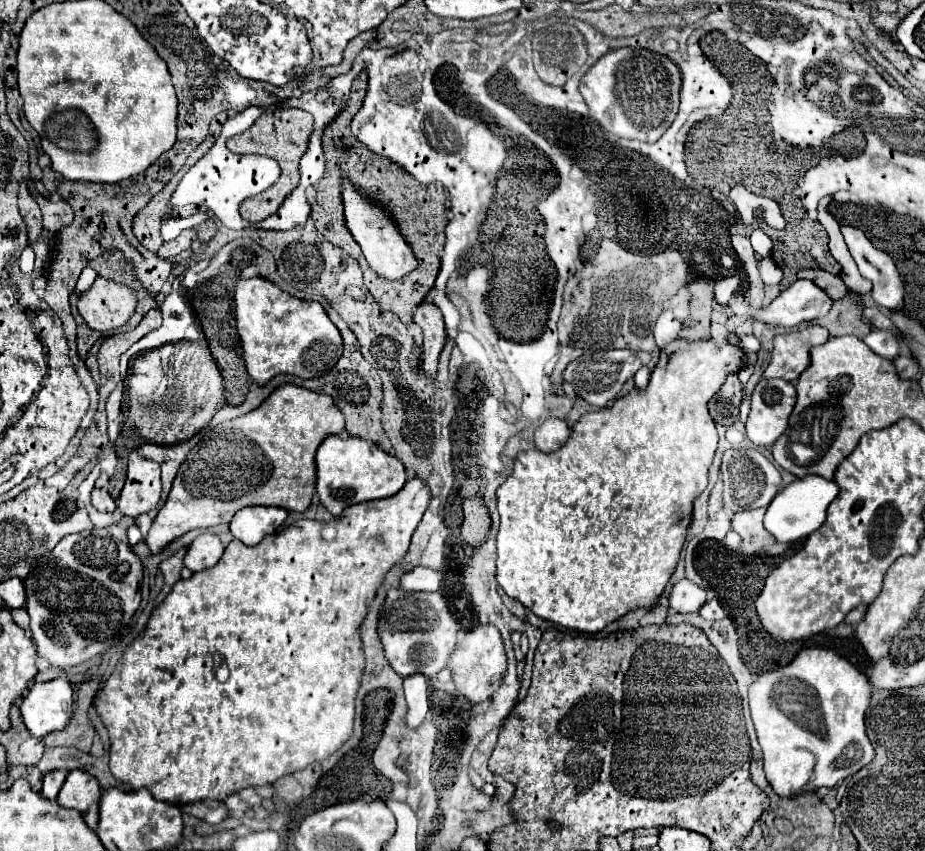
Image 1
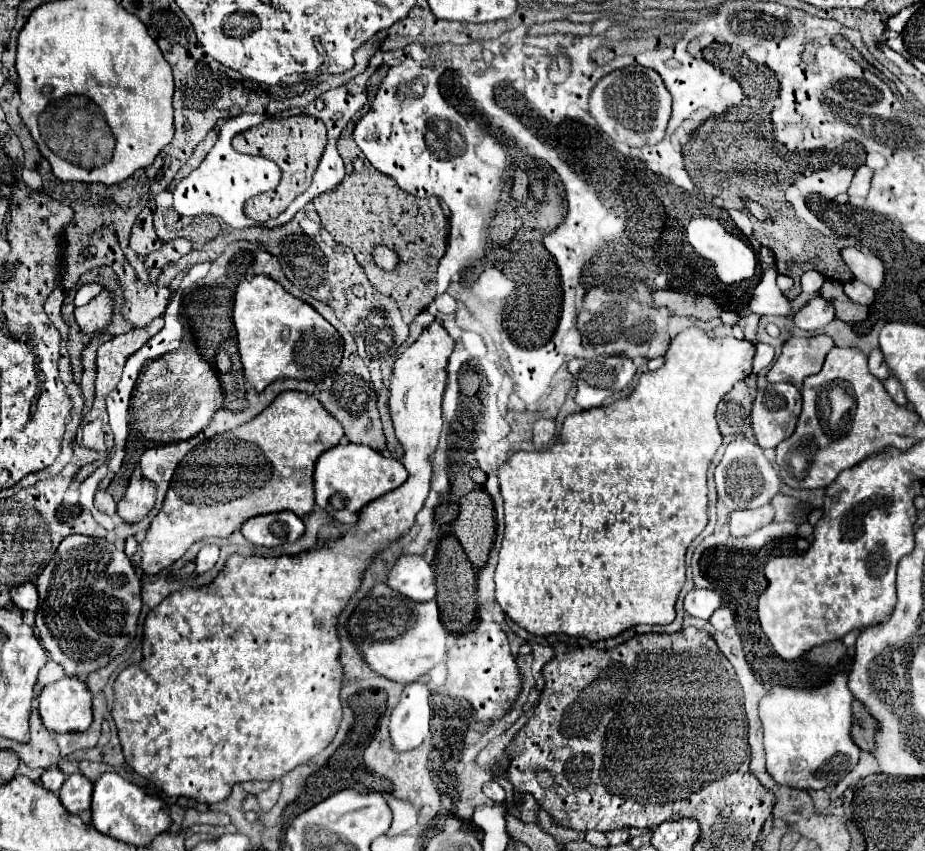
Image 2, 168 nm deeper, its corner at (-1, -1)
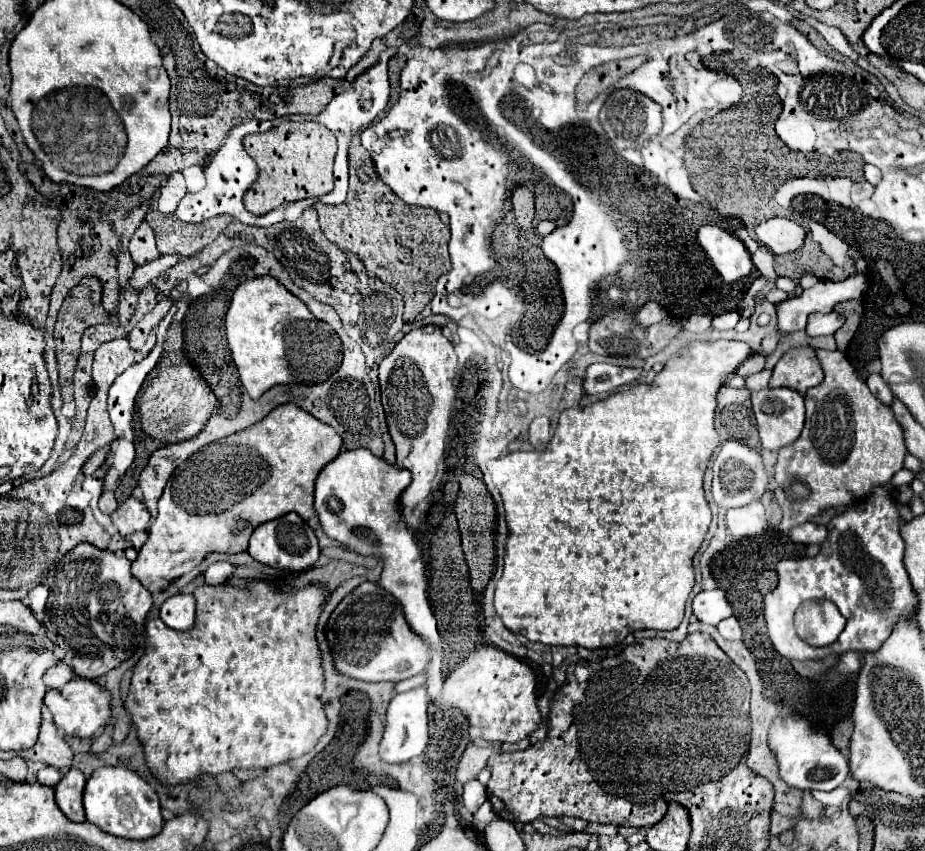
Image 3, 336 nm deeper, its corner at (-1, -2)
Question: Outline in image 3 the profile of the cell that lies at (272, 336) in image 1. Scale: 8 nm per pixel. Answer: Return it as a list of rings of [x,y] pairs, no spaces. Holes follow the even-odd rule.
[[[272,276],[246,280],[232,296],[226,312],[226,338],[238,376],[250,398],[260,398],[276,384],[318,384],[342,364],[338,334],[312,316],[306,304],[290,294]]]

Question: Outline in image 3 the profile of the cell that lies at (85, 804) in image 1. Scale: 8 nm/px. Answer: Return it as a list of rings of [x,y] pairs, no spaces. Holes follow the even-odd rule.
[[[70,768],[66,772],[66,776],[54,788],[54,792],[56,792],[56,804],[60,806],[60,810],[72,822],[84,822],[86,820],[86,816],[84,816],[84,804],[82,804],[84,784],[86,784],[84,774],[78,768]]]

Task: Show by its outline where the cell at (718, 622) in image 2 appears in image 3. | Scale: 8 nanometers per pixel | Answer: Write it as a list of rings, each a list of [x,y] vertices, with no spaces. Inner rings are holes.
[[[734,616],[722,620],[716,628],[718,628],[718,632],[720,632],[726,640],[738,640],[738,638],[742,638],[742,628],[740,628],[740,624],[738,624],[738,620],[736,620]]]

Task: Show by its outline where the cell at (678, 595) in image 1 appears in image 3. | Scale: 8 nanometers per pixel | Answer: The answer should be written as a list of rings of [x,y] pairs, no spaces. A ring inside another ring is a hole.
[[[720,588],[710,590],[710,592],[702,590],[692,600],[692,612],[700,622],[712,624],[712,626],[716,626],[720,620],[732,616],[732,608],[730,608],[730,604]]]

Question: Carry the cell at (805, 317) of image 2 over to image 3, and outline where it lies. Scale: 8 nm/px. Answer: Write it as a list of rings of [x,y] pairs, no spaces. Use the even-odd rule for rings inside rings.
[[[828,312],[828,314],[810,314],[806,332],[808,336],[828,336],[834,334],[840,326],[844,324],[844,316],[838,312]]]

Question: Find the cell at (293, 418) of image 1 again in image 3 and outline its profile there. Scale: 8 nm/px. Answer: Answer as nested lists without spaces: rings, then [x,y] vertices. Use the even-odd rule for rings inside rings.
[[[280,404],[270,412],[270,416],[262,418],[262,422],[194,452],[168,480],[164,494],[158,500],[158,516],[150,526],[148,540],[132,562],[132,576],[140,580],[146,590],[160,592],[174,578],[198,566],[208,552],[236,554],[246,550],[252,530],[268,520],[280,518],[288,512],[296,512],[304,520],[310,520],[314,516],[314,480],[318,472],[338,456],[340,448],[342,438],[334,428],[322,424],[296,404]]]

